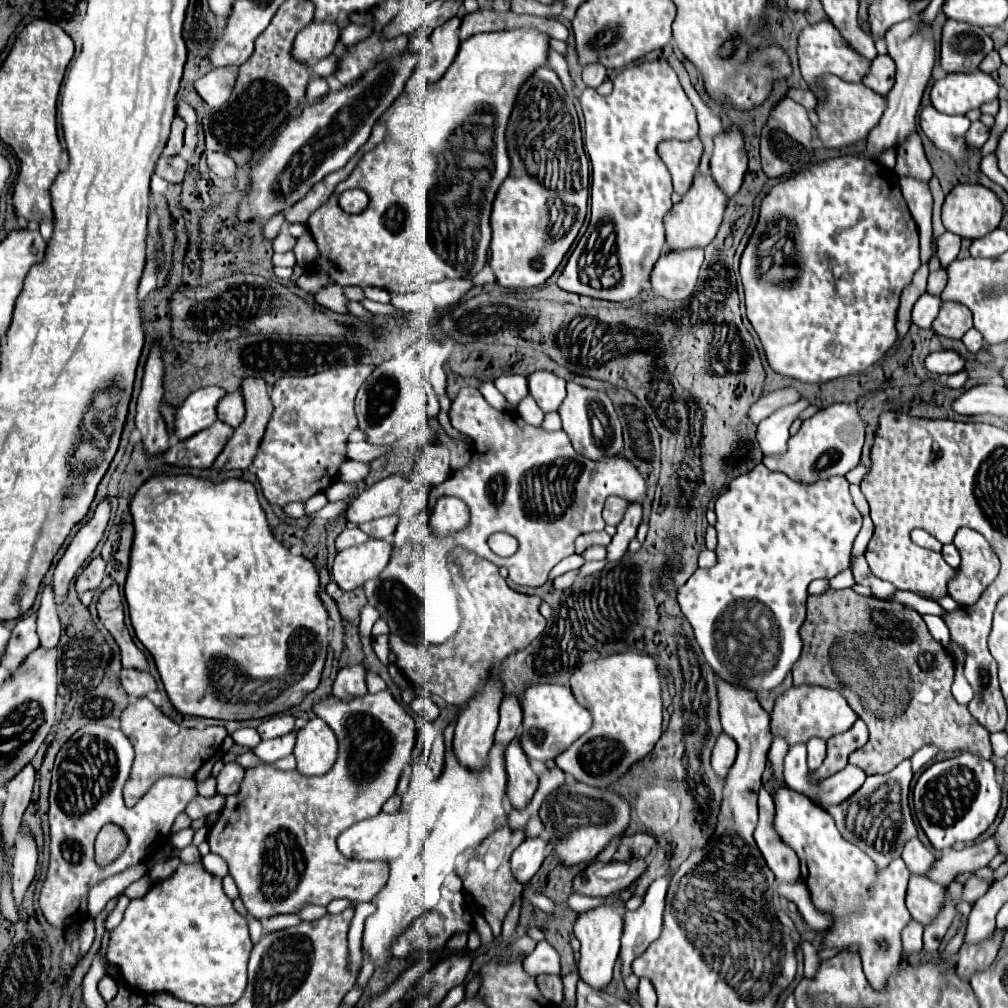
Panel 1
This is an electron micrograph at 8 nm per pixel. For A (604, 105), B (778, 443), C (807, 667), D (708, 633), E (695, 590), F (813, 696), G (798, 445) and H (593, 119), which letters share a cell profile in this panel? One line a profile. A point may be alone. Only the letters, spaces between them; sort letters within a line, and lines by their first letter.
A H
B
C
D E
F
G

